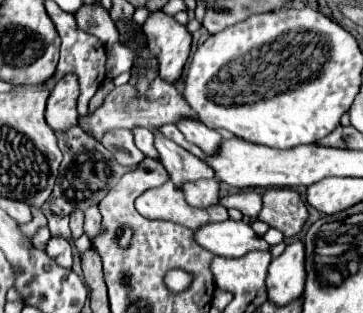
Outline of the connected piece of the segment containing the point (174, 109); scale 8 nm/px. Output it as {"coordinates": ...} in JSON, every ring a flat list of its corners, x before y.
{"coordinates":[[157,78,147,96,143,98,137,98,137,92,131,88,131,86,119,86,115,88,103,102,101,108,97,108,93,114,87,114,87,116,79,116,79,126,81,130,89,132,95,140,101,140,105,132,109,130,115,130,115,128,133,128,133,126,145,126,145,128,151,128,151,126,163,126,163,124,169,124,169,122,179,122,181,118,191,118,191,120,199,120,197,114,193,112,193,108,185,102,185,98,181,98,181,92,163,82,161,78]]}

